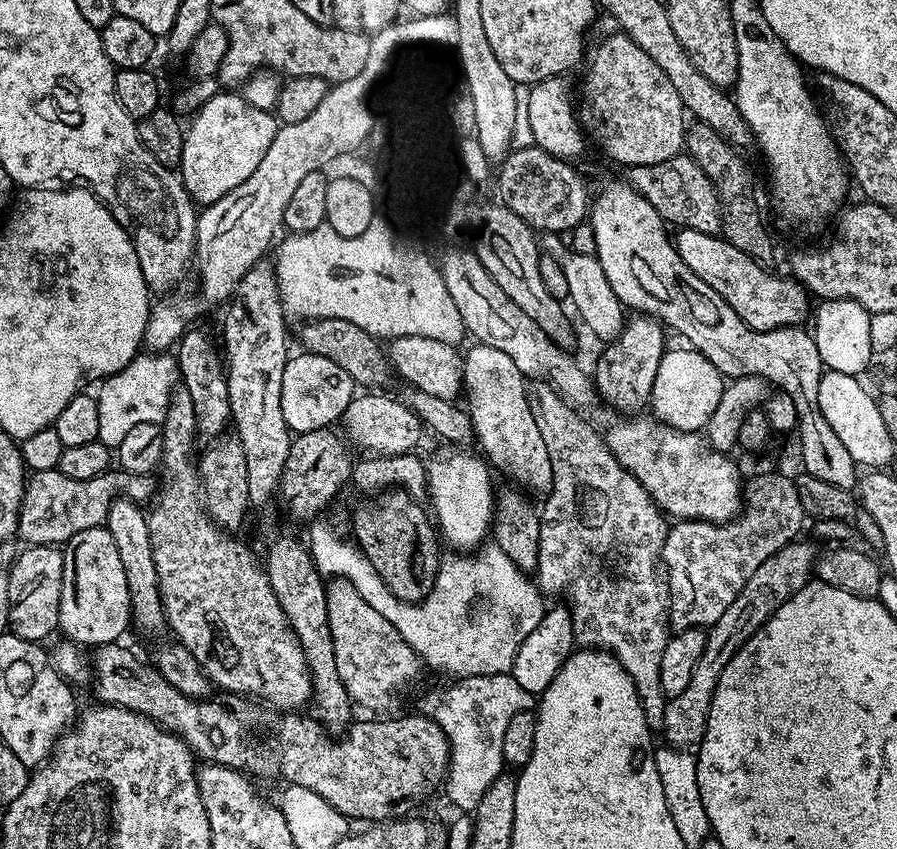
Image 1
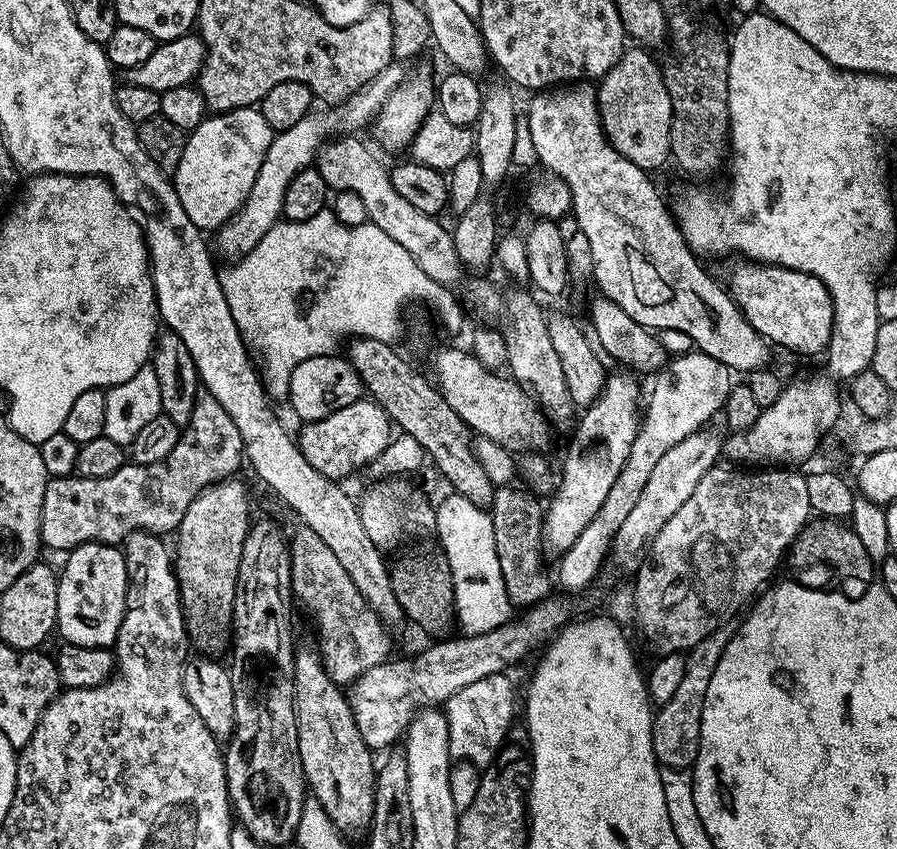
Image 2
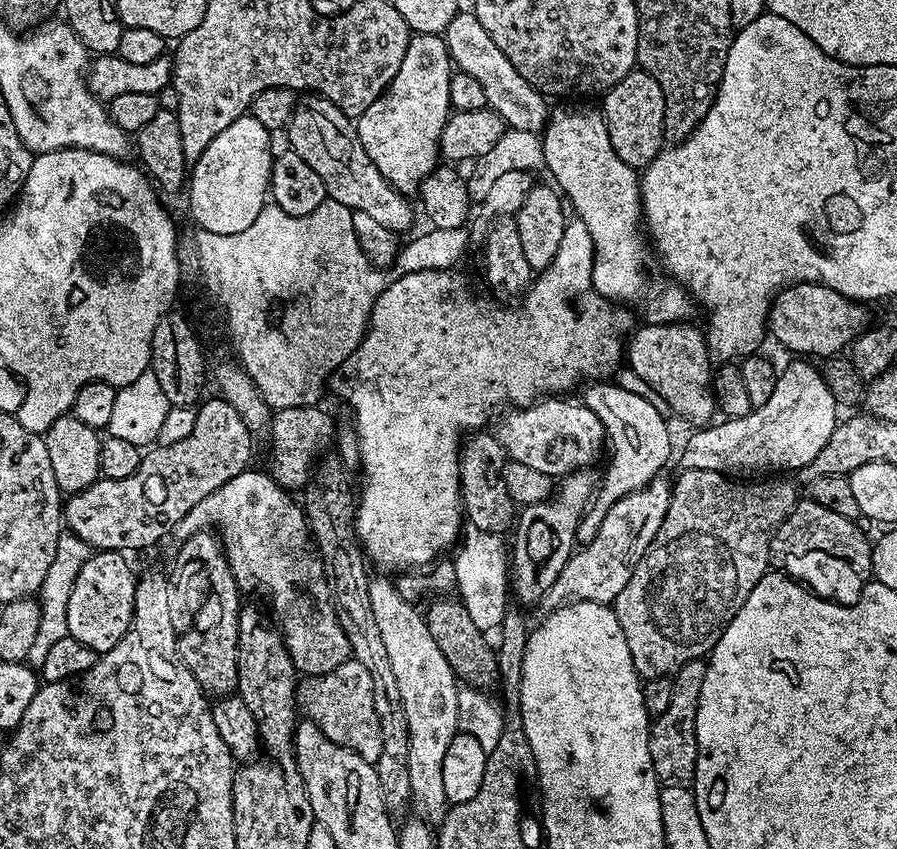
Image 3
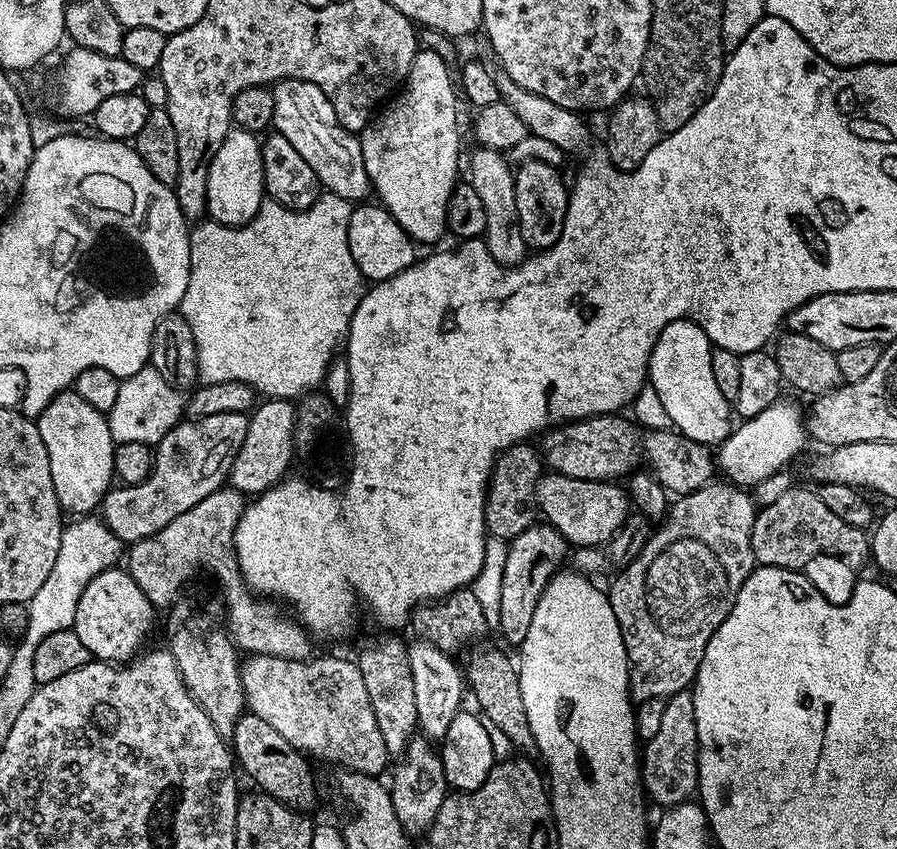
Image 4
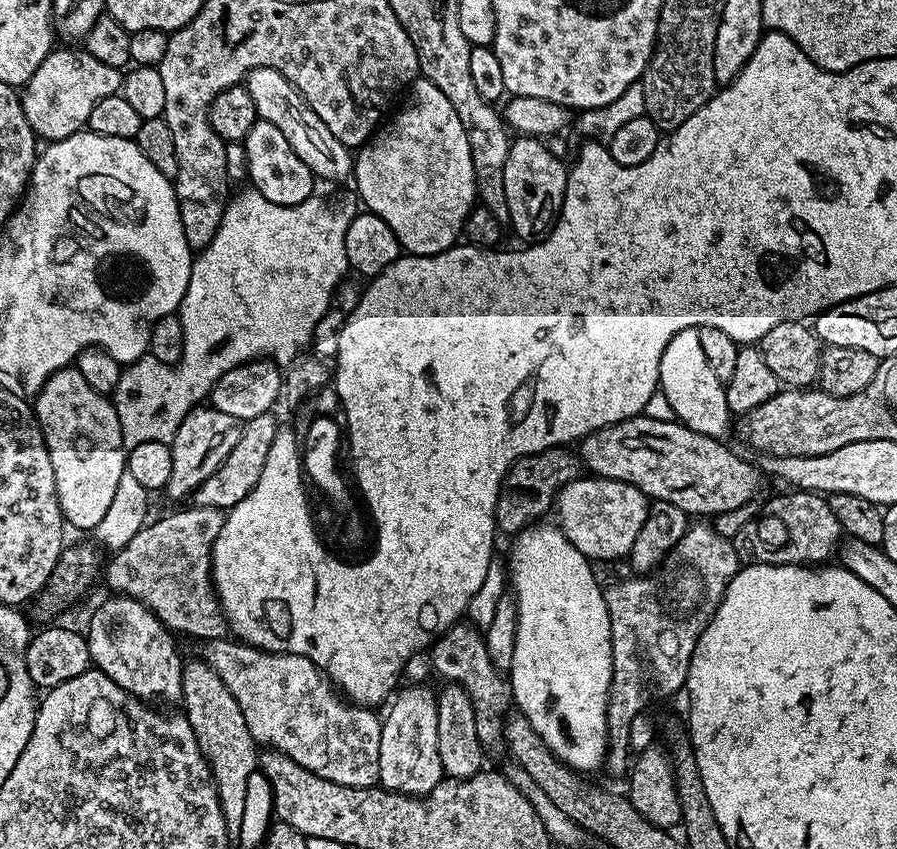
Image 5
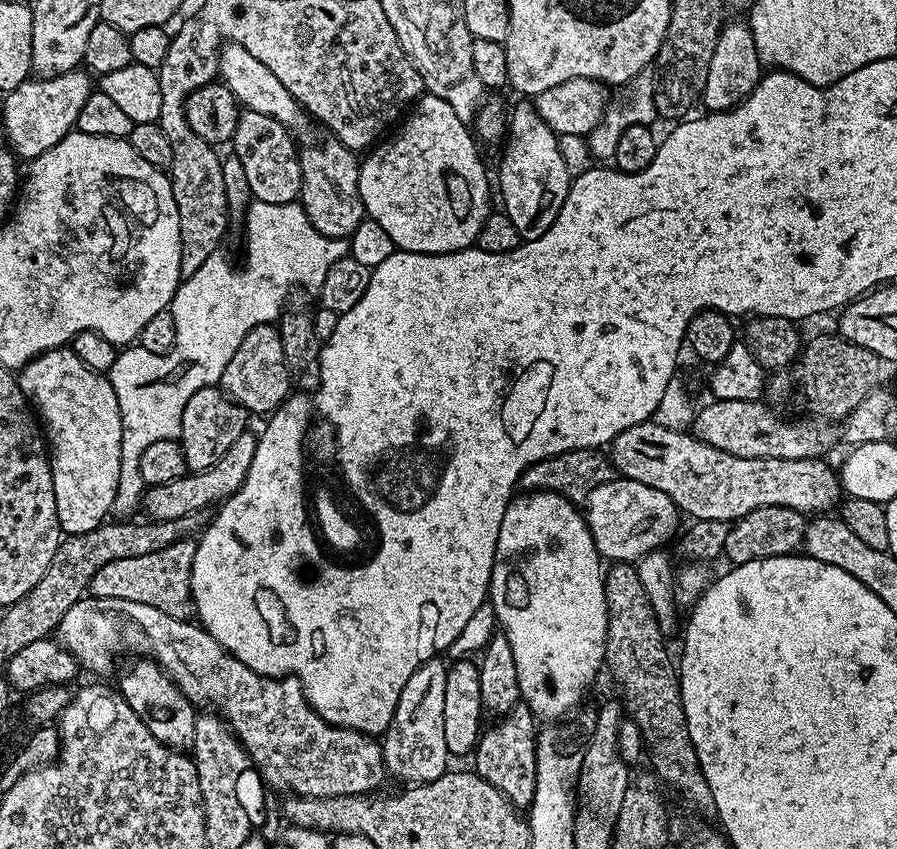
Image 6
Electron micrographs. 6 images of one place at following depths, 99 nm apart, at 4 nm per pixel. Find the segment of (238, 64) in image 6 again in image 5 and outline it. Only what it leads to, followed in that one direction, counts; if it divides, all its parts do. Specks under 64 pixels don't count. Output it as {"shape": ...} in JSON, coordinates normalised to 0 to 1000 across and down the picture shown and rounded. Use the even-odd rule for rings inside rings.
{"shape":[[[283,81],[274,91],[274,102],[279,115],[283,115],[287,138],[301,144],[304,148],[310,148],[310,153],[314,153],[319,167],[328,172],[328,181],[332,181],[332,186],[341,191],[349,207],[361,213],[384,212],[387,207],[389,211],[394,206],[394,180],[381,167],[377,167],[377,163],[372,163],[368,153],[363,153],[363,144],[359,144],[357,134],[339,119],[331,104],[318,90],[310,87],[310,82]]]}

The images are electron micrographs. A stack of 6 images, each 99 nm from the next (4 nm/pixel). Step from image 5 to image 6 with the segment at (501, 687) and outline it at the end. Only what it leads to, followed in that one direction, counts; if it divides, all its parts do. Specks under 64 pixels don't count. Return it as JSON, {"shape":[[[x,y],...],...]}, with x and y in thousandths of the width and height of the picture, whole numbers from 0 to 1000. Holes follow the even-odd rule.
{"shape":[[[577,828],[563,840],[551,855],[536,863],[527,887],[528,907],[540,920],[556,929],[576,952],[588,953],[594,942],[599,925],[598,865],[600,848],[589,829]]]}

